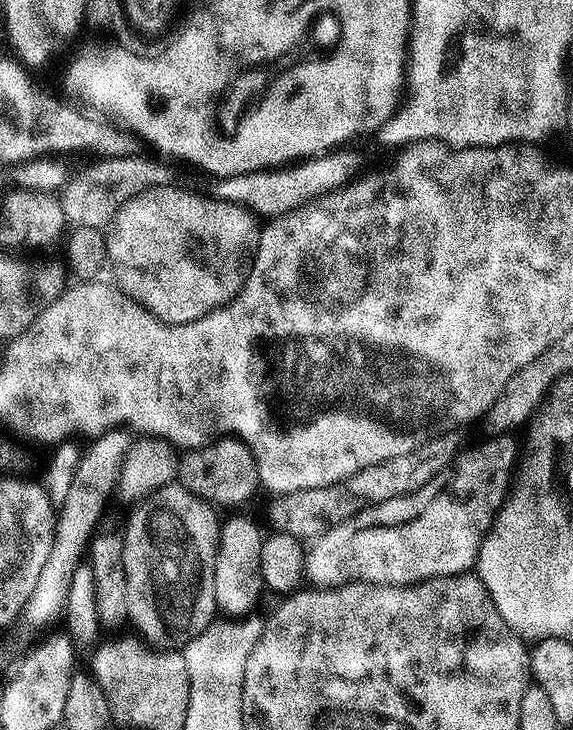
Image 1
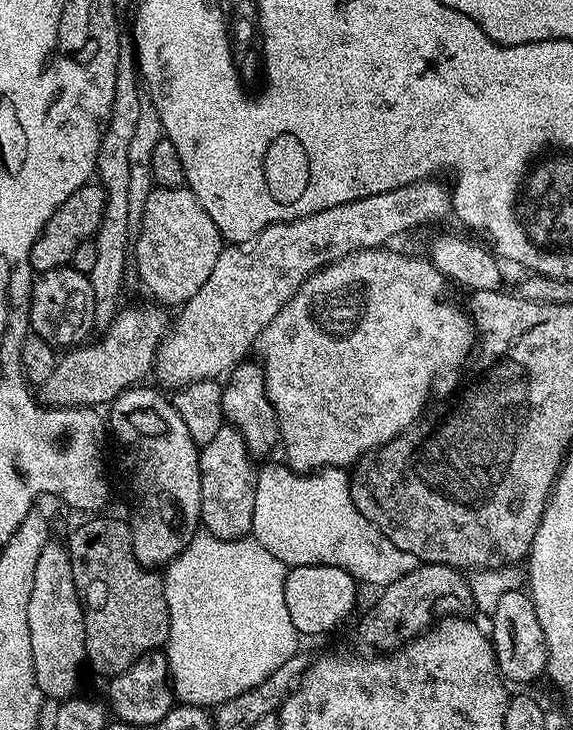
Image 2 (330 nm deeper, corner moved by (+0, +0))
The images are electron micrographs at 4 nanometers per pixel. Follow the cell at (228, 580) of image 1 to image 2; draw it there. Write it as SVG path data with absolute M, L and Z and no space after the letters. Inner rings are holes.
M225 422L218 435L200 448L200 522L203 531L214 538L242 540L251 533L254 522L257 465L248 453L237 428Z

